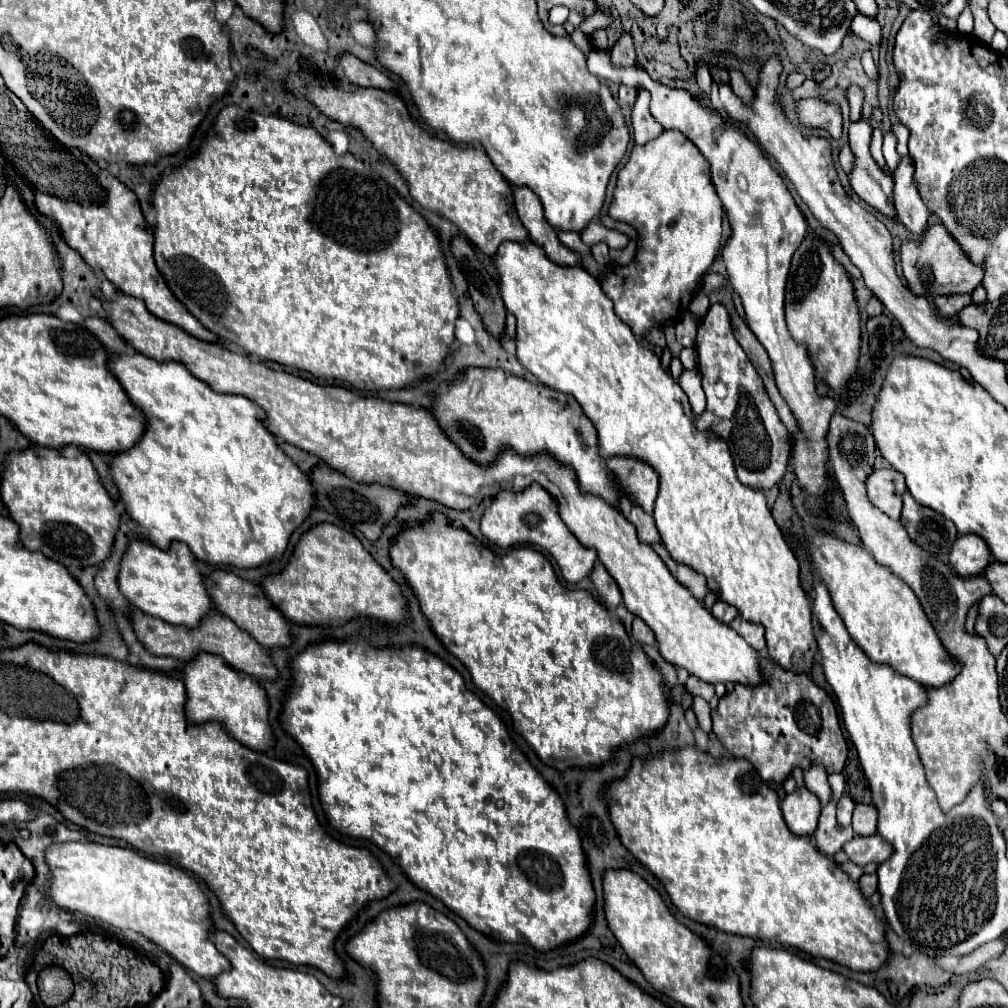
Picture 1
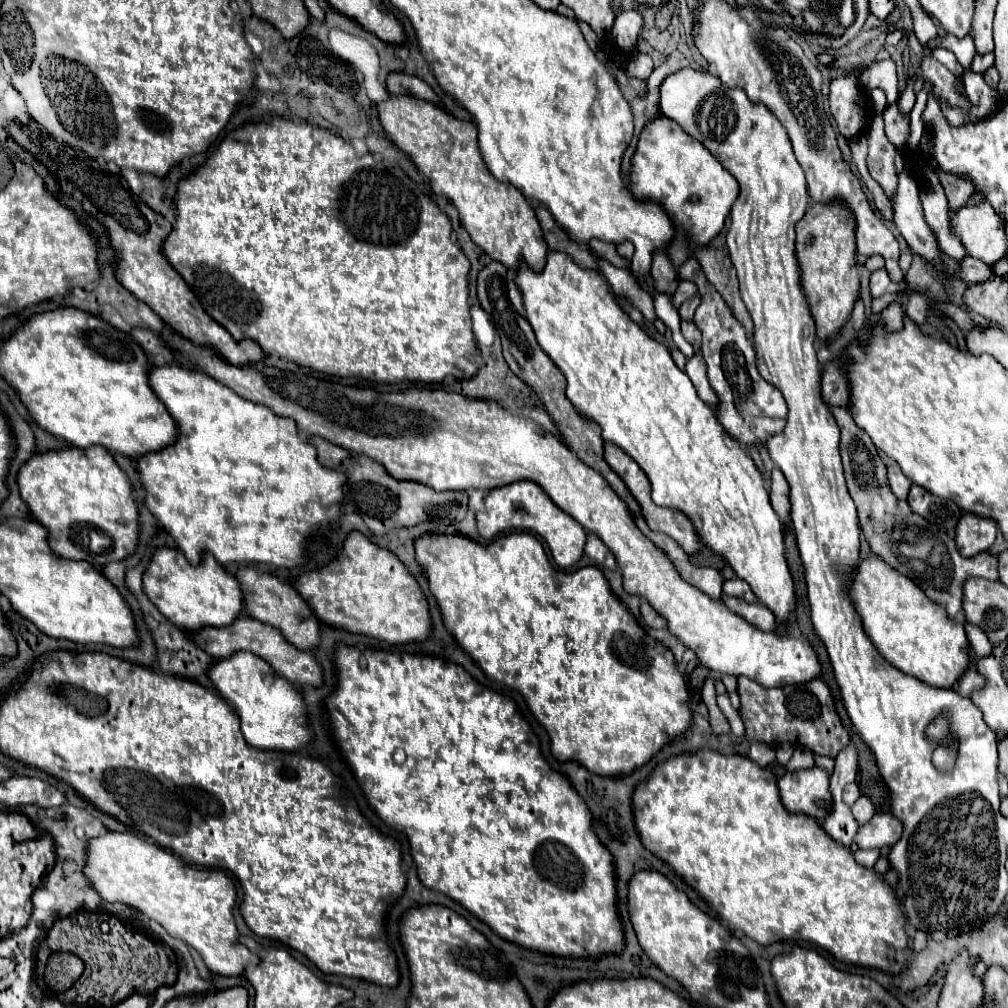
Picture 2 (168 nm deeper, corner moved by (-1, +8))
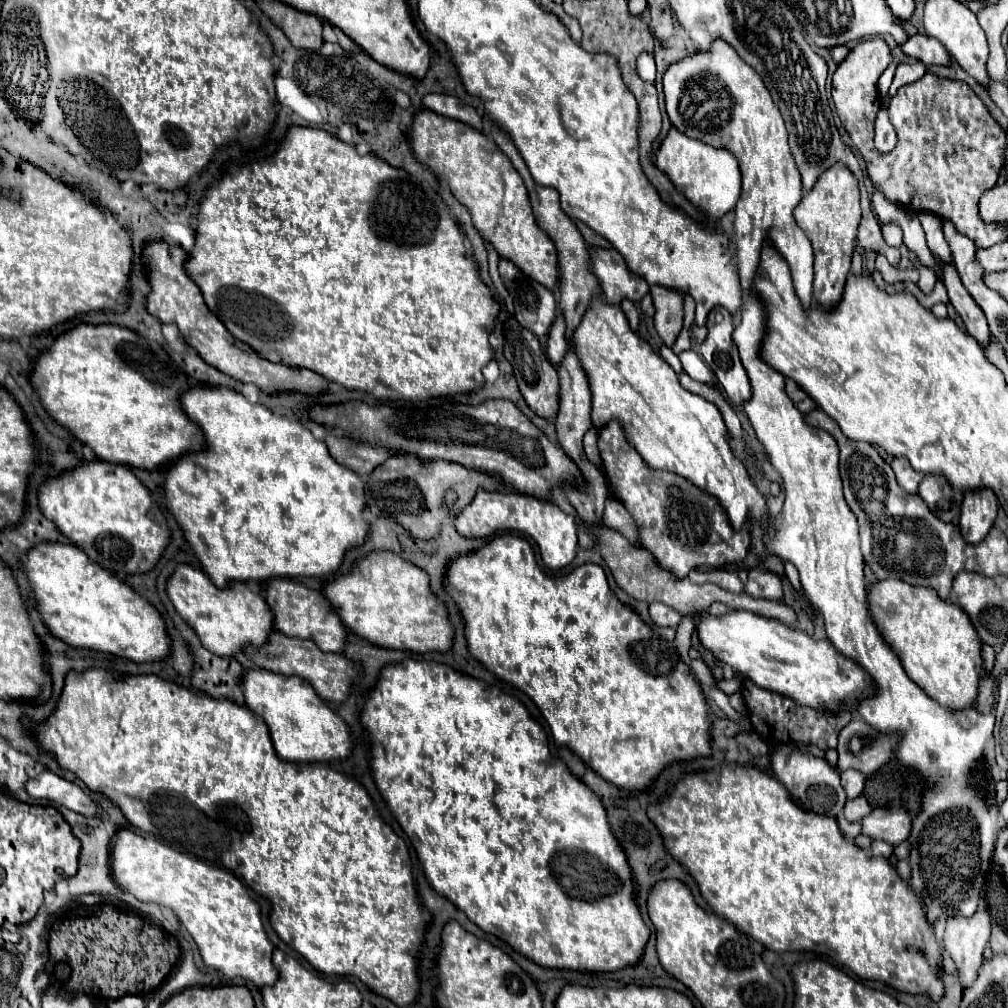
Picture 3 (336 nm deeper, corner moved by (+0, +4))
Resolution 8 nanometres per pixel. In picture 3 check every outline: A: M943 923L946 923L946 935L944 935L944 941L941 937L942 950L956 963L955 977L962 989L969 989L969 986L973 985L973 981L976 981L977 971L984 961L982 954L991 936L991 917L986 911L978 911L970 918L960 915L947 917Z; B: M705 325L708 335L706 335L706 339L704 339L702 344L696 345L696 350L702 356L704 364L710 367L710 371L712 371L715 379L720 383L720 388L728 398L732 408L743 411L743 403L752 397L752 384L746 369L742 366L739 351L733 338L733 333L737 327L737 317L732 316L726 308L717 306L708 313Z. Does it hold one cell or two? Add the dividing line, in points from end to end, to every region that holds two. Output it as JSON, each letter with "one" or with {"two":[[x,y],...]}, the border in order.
{"A":"one","B":"one"}

